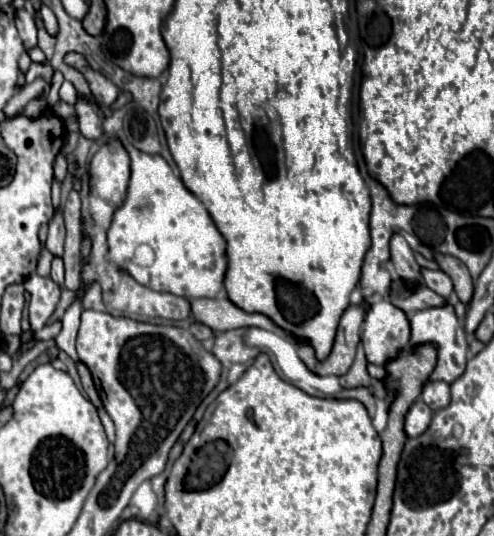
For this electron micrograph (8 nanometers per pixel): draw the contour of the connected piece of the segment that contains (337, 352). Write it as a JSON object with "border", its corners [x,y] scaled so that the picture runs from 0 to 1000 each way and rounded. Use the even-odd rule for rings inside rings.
{"border":[[[735,567],[723,571],[706,571],[698,578],[698,586],[690,590],[686,601],[686,616],[682,616],[682,631],[674,642],[670,660],[658,672],[638,672],[638,657],[630,649],[630,642],[605,642],[605,634],[589,634],[597,642],[597,649],[605,653],[605,668],[638,694],[638,698],[678,698],[690,701],[706,690],[706,683],[715,679],[723,646],[727,642],[727,623],[731,623],[731,604],[739,597],[739,575]]]}

